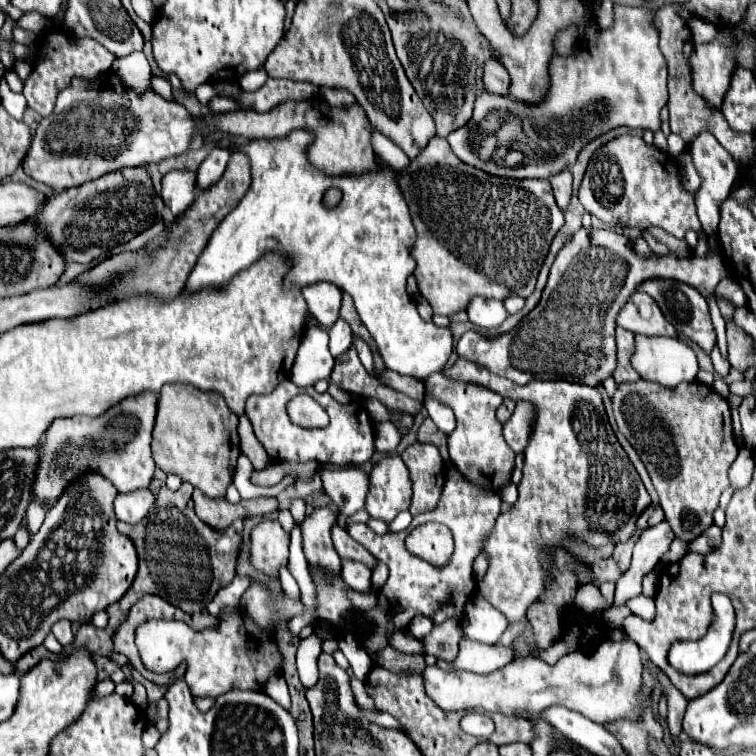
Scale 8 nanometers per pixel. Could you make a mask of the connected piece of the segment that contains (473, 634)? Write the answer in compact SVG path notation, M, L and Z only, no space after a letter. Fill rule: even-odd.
M474 596L466 604L466 618L462 622L462 628L464 634L468 634L470 638L486 644L496 644L504 634L506 626L508 626L506 616L482 596Z

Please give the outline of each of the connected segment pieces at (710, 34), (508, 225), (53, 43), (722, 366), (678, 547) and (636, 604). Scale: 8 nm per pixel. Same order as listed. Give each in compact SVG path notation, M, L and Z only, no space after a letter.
M692 16L690 30L692 30L695 44L711 42L716 38L716 32L718 32L718 28L710 20L704 20L704 18L698 18L698 16Z
M438 136L430 138L404 170L396 170L394 178L408 202L412 224L416 228L416 240L410 248L412 258L416 260L414 276L434 314L450 316L464 310L466 302L476 294L504 300L510 294L526 298L534 292L536 276L552 238L564 226L564 212L556 206L548 180L510 180L486 174L462 162L452 152L448 140Z
M50 30L38 44L36 44L36 62L32 66L32 74L28 76L24 84L24 98L28 100L28 106L36 110L40 116L50 116L54 112L54 104L58 94L70 86L70 80L74 76L84 80L94 80L100 74L108 72L114 56L100 46L98 42L90 38L74 38L64 34L64 30Z
M718 346L714 347L714 350L710 353L710 357L713 363L714 370L722 377L725 377L730 370L730 364L726 362L718 349Z
M674 538L674 542L672 542L672 546L670 546L668 554L662 558L662 564L672 564L672 562L678 562L684 554L686 554L686 542L682 542L682 540Z
M644 594L628 600L626 606L628 606L636 616L642 616L644 620L652 620L654 614L656 614L656 610L654 610L654 598L644 596Z

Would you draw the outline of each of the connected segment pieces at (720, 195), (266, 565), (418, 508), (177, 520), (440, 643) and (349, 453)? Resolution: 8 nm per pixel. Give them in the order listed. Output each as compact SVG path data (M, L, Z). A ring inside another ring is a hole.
M702 130L690 144L690 156L692 156L692 162L702 178L702 184L700 184L700 190L696 192L696 208L698 208L698 218L702 222L702 228L704 232L710 236L710 234L716 234L716 228L718 228L718 218L720 218L720 204L726 200L730 188L736 184L736 178L742 178L748 174L748 166L742 164L742 162L736 162L732 158L730 152L726 152L722 148L722 144L708 132L708 130Z
M278 520L260 522L252 530L252 564L268 576L278 578L278 568L288 564L290 536L282 530Z
M414 442L406 452L402 452L402 460L410 470L412 480L412 502L410 514L430 512L438 506L442 488L444 488L444 462L434 444Z
M186 482L176 492L172 492L164 486L158 492L156 504L150 508L146 518L142 518L138 524L126 524L126 522L118 524L118 530L122 530L124 534L130 534L130 538L134 538L134 546L138 550L140 568L138 568L138 578L134 580L134 586L116 602L116 606L106 608L106 612L108 612L106 628L98 630L90 622L80 626L78 632L74 634L72 644L64 646L64 650L60 654L52 654L44 646L32 648L30 652L26 652L22 658L16 660L16 666L22 674L28 672L34 664L38 664L44 658L66 660L70 650L74 650L74 648L86 648L92 654L108 656L114 650L112 634L114 634L118 622L122 620L122 614L126 614L126 610L130 610L130 606L134 602L138 602L144 594L158 594L160 598L166 598L170 604L174 604L186 612L202 612L206 608L206 604L214 598L214 594L232 582L232 578L236 576L236 560L238 560L240 546L242 546L244 522L238 520L232 526L228 526L228 530L222 530L222 532L210 530L210 526L206 526L194 514L194 510L188 510L186 504L190 498L192 498L192 486Z
M446 620L444 624L438 624L432 628L428 636L424 636L424 650L426 654L432 654L436 658L442 658L446 662L454 662L458 656L458 640L462 636L462 628L454 620Z
M286 380L276 386L274 392L266 396L250 396L246 402L246 416L250 418L254 426L254 434L258 442L264 446L266 454L278 462L278 460L318 460L322 464L334 464L334 466L358 466L370 460L374 454L374 426L370 416L366 416L364 410L364 426L360 420L360 408L354 408L350 404L338 404L328 392L320 394L314 388L298 388L294 382ZM296 394L310 394L330 416L330 424L326 428L302 428L290 422L286 414L286 404Z

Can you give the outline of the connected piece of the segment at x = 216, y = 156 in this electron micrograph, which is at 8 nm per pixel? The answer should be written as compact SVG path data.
M218 148L212 150L196 172L196 186L200 190L206 190L212 184L216 184L228 166L228 158L230 158L228 150L218 150Z

